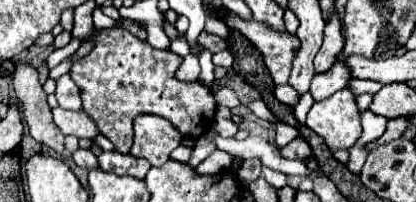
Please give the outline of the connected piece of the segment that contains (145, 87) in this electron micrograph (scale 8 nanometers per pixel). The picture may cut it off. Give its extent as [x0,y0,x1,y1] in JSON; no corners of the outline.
[70,29,216,153]

